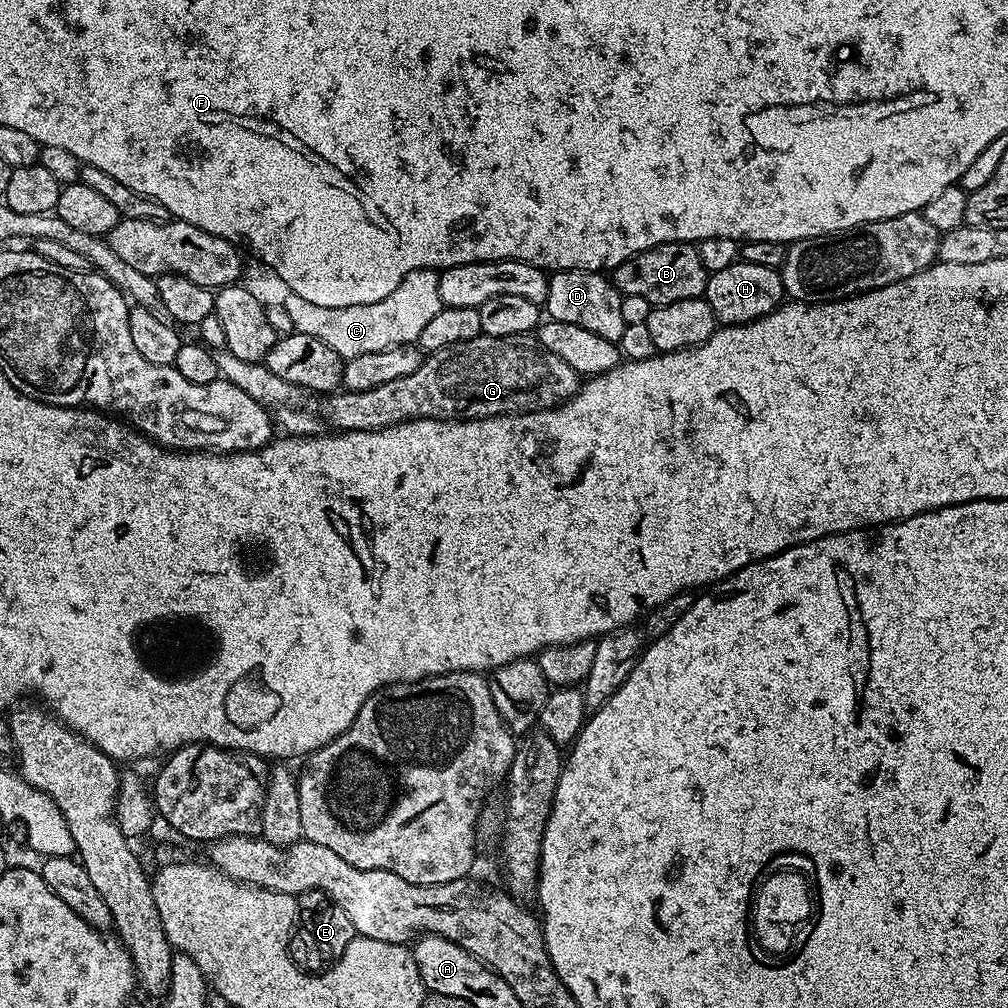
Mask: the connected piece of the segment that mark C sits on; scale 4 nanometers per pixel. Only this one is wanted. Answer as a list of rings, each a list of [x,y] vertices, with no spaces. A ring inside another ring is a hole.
[[[423,268],[411,272],[398,286],[398,290],[386,294],[382,302],[370,302],[366,306],[314,306],[314,302],[306,302],[306,298],[298,298],[298,294],[288,292],[282,303],[294,321],[296,331],[310,334],[310,338],[318,338],[318,342],[326,342],[330,350],[334,350],[345,358],[358,354],[374,354],[374,350],[386,350],[399,344],[416,344],[422,329],[430,323],[430,318],[441,310],[438,282],[440,272],[431,268]]]

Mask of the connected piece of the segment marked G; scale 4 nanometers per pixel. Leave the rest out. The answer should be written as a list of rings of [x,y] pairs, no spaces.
[[[482,334],[478,338],[470,338],[470,342],[458,342],[425,355],[422,366],[418,366],[414,374],[406,374],[406,378],[374,386],[374,390],[337,390],[325,395],[322,420],[325,425],[333,424],[333,429],[357,432],[389,428],[407,420],[481,420],[487,416],[513,416],[515,412],[541,412],[547,408],[557,408],[578,391],[581,383],[580,373],[562,362],[558,354],[550,354],[550,350],[542,347],[540,341],[531,335],[494,338]]]

